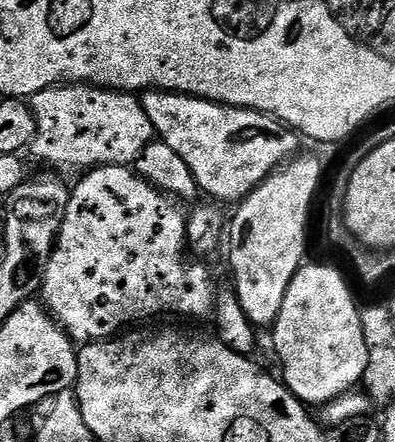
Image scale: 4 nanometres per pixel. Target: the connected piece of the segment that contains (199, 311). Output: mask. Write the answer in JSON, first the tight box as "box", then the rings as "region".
{"box":[41,165,217,341],"region":[[[101,165],[80,177],[83,178],[71,189],[67,214],[61,223],[59,238],[55,240],[55,250],[47,261],[41,290],[42,304],[67,330],[72,341],[105,341],[134,326],[131,325],[134,321],[163,312],[210,318],[215,311],[217,288],[205,264],[190,265],[183,258],[183,253],[188,252],[188,214],[179,206],[182,204],[160,193],[134,168],[126,165]]]}

